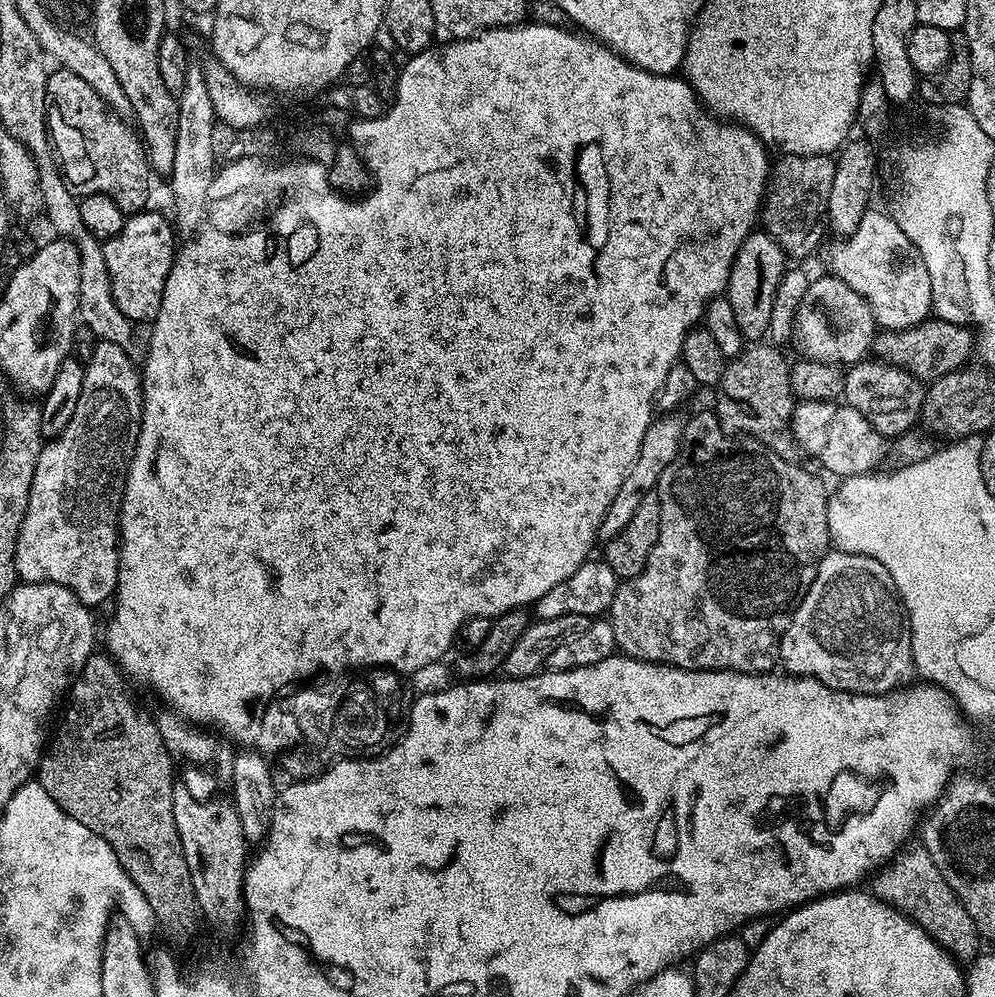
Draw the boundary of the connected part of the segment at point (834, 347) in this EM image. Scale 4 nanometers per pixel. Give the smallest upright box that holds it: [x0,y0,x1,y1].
[794,274,878,366]

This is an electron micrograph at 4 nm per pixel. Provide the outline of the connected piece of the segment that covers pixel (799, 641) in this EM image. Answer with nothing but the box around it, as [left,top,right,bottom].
[778,552,915,695]

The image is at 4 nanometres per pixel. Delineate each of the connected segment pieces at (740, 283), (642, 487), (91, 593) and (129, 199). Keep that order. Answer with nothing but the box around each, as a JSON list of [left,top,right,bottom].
[[726,230,786,342],[598,414,685,542],[14,340,144,606],[46,67,150,214]]

